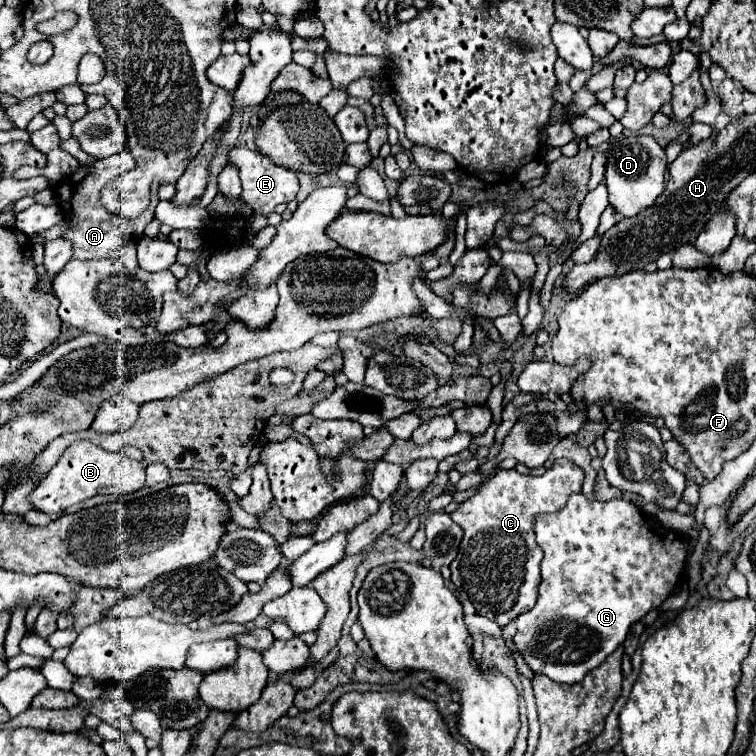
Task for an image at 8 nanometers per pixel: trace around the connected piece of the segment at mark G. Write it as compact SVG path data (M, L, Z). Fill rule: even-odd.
M574 493L562 511L540 515L534 531L536 543L544 551L540 565L542 583L538 587L536 607L516 617L518 631L514 645L534 673L544 673L556 683L578 683L624 643L628 629L636 621L660 607L674 593L684 573L688 543L682 535L644 517L644 513L626 499L596 501L584 497L584 493Z

